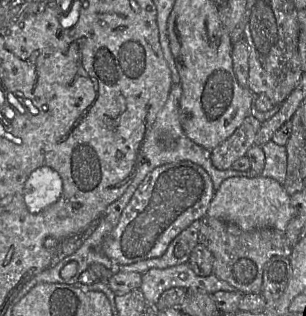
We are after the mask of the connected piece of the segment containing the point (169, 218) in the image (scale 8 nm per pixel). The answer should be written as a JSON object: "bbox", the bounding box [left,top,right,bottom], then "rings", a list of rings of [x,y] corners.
{"bbox":[103,161,215,265],"rings":[[[191,161],[156,167],[137,186],[117,225],[104,238],[103,253],[120,265],[161,257],[176,236],[207,214],[215,191],[207,171]]]}

